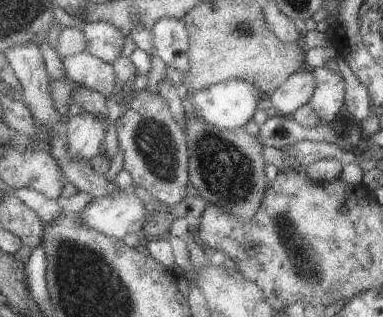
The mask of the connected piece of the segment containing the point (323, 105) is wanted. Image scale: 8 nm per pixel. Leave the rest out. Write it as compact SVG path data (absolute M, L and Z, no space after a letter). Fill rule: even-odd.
M325 66L312 69L315 91L309 103L321 124L334 121L346 101L346 83L341 73Z

